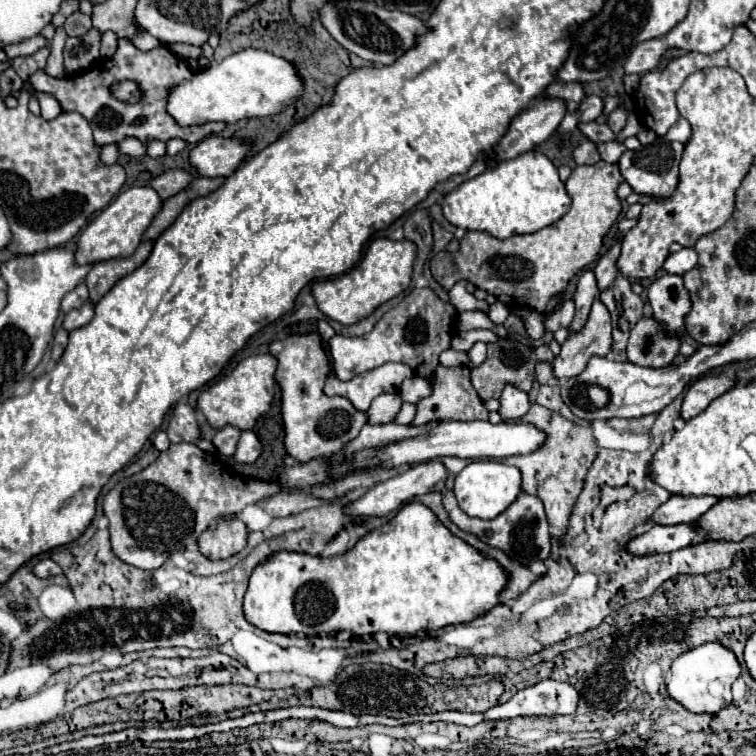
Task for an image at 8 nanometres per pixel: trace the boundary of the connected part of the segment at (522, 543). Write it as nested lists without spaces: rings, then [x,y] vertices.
[[[447,489],[443,493],[443,507],[449,515],[449,519],[467,533],[473,533],[475,537],[479,537],[483,543],[501,549],[503,553],[507,553],[507,557],[511,557],[513,561],[519,561],[521,565],[531,565],[533,561],[545,561],[549,557],[551,551],[551,535],[549,535],[549,523],[545,519],[545,511],[543,511],[543,503],[541,499],[527,495],[527,493],[519,493],[519,497],[495,519],[491,521],[483,521],[483,519],[475,519],[469,517],[465,511],[459,509],[457,499],[453,495],[451,489]]]

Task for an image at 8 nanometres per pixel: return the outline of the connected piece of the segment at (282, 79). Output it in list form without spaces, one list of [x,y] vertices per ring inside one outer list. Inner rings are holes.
[[[245,49],[195,73],[189,81],[171,89],[167,111],[179,125],[199,125],[207,121],[235,123],[239,119],[277,115],[301,99],[301,91],[305,91],[305,79],[297,75],[297,67],[293,67],[293,63],[277,55],[269,55],[265,49]]]

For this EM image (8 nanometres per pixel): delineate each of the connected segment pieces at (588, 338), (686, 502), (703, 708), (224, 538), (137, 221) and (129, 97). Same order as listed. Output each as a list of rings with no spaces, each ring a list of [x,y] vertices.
[[[595,299],[585,329],[567,337],[561,345],[559,357],[553,361],[555,377],[577,377],[587,367],[591,357],[605,357],[611,351],[611,345],[611,315],[607,307]]]
[[[673,495],[663,505],[659,505],[649,517],[651,523],[673,525],[673,523],[695,523],[711,505],[717,503],[717,497],[681,497]]]
[[[705,643],[679,655],[671,665],[667,693],[691,713],[717,713],[731,703],[731,683],[739,677],[741,667],[733,651],[719,643]]]
[[[221,519],[199,537],[199,551],[211,561],[229,559],[245,549],[247,527],[241,519]]]
[[[129,187],[119,193],[109,207],[105,207],[95,219],[81,231],[75,245],[75,263],[77,265],[95,265],[101,261],[129,257],[141,243],[143,231],[149,227],[151,219],[161,209],[161,199],[151,187]]]
[[[133,81],[117,83],[117,85],[111,87],[111,91],[113,91],[113,95],[115,95],[117,99],[127,101],[127,103],[135,103],[135,101],[139,101],[139,97],[141,97],[141,93],[139,93],[139,89],[137,89],[137,85],[135,85]]]

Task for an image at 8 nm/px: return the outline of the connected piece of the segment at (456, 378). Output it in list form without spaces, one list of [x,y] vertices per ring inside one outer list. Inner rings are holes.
[[[439,365],[435,375],[433,375],[433,393],[417,403],[417,415],[413,419],[413,425],[423,425],[423,423],[433,421],[433,419],[439,419],[439,421],[487,419],[489,411],[485,409],[485,405],[483,405],[481,397],[477,395],[477,391],[473,391],[469,373],[471,371],[469,371],[467,365],[461,365],[461,367],[443,367],[443,365]]]

